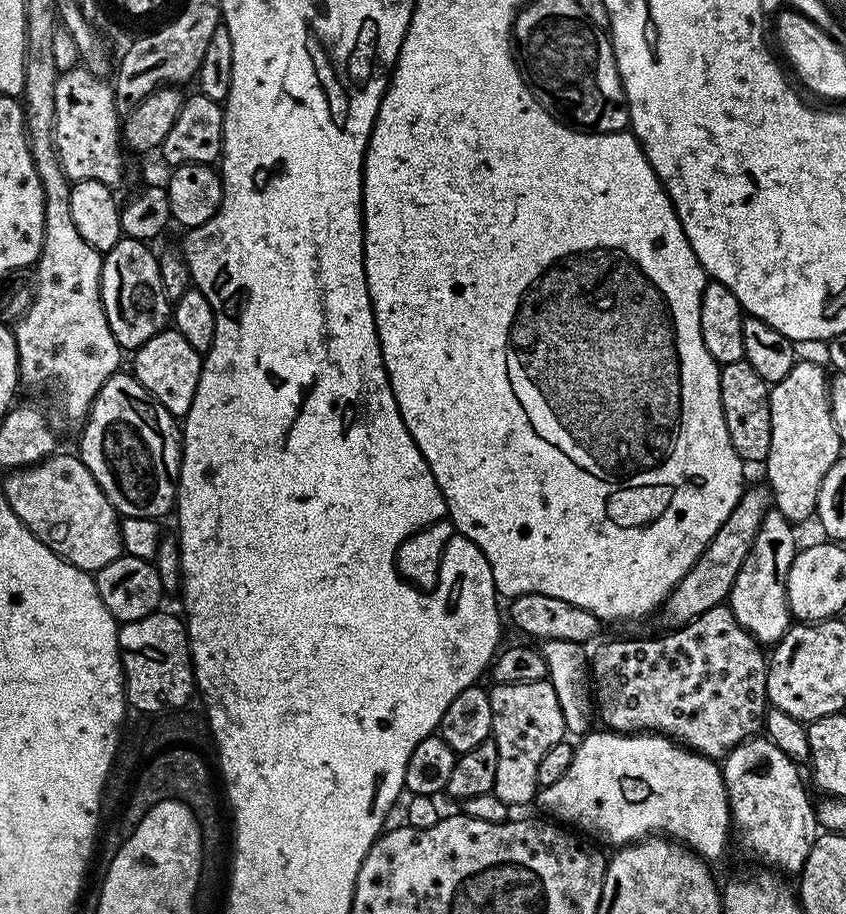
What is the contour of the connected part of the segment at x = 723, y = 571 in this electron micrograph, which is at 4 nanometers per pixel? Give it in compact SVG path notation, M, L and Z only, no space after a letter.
M749 485L745 489L729 518L707 544L706 550L695 560L694 566L687 571L687 574L679 580L671 594L665 597L660 608L665 627L677 628L688 624L706 610L723 603L731 595L734 579L742 568L742 562L749 556L762 518L766 512L771 511L772 505L772 491L767 485Z

